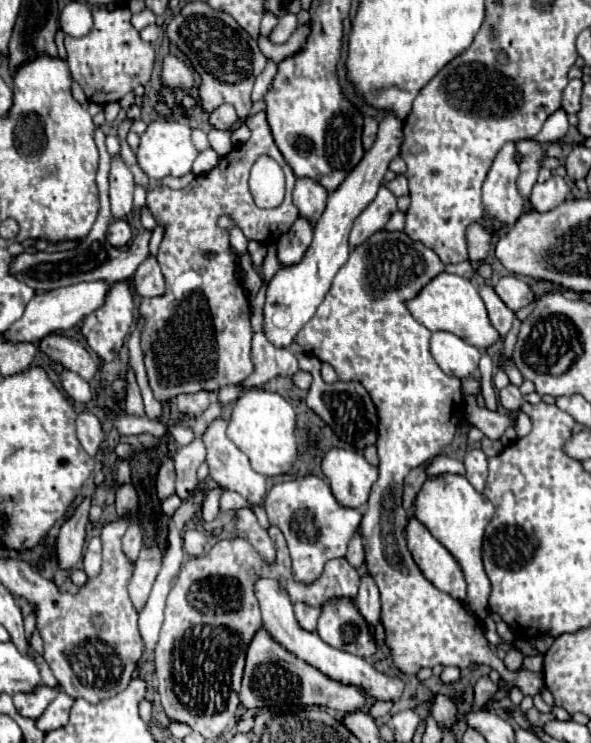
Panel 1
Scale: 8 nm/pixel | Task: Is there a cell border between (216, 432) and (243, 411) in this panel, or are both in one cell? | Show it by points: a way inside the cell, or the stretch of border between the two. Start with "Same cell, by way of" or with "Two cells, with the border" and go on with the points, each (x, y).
Two cells, with the border (229, 416), (228, 438), (248, 456), (252, 468), (269, 479)

